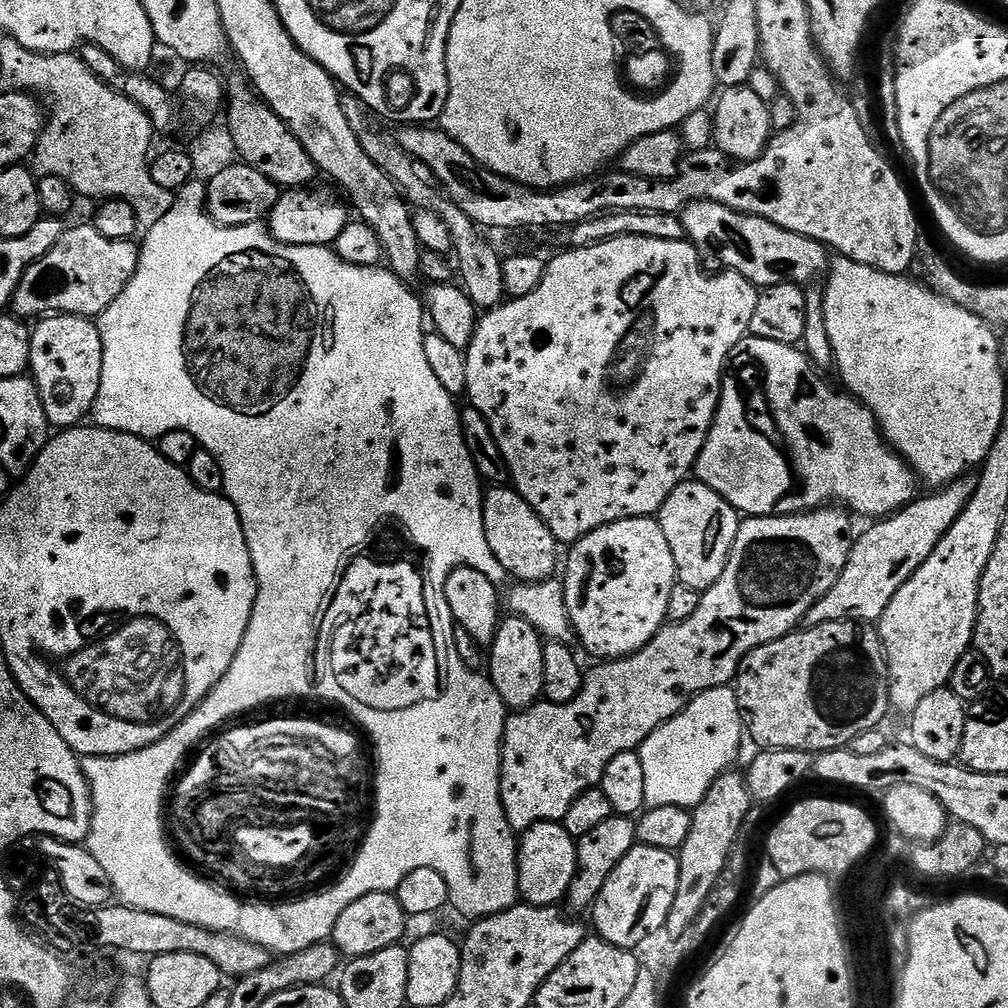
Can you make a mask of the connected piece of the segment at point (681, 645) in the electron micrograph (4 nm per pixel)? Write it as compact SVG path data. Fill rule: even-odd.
M825 506L819 510L802 512L795 516L750 516L740 521L738 538L730 550L730 558L726 562L726 570L722 570L722 578L714 582L707 592L699 597L700 600L693 610L692 616L685 620L680 620L677 624L673 622L665 623L664 627L657 632L656 636L642 650L638 650L633 656L621 656L620 659L611 662L600 662L593 672L589 671L584 677L582 690L570 702L565 704L549 704L547 702L537 702L527 711L520 710L515 714L509 715L505 719L504 742L500 749L500 801L504 807L504 819L512 827L513 833L523 834L536 824L546 824L549 822L563 821L566 810L571 804L580 797L583 792L589 788L597 787L606 770L610 766L610 758L614 758L623 752L635 752L643 744L644 739L658 726L662 726L670 718L679 714L685 706L688 705L689 698L697 696L700 692L723 688L731 685L736 679L736 671L740 668L740 663L758 646L774 642L783 636L789 636L797 631L798 626L803 625L808 618L808 611L817 604L838 582L846 562L852 557L852 545L854 543L854 532L852 536L852 524L847 520L849 517L843 511L835 512L835 507Z

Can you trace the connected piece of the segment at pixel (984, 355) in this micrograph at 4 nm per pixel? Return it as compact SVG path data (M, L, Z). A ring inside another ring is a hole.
M841 259L839 263L837 268L835 265L831 269L830 275L827 277L827 280L829 279L828 288L823 289L823 294L826 334L830 338L834 368L840 371L840 376L844 379L843 387L874 413L884 439L908 461L909 468L923 483L925 480L928 484L936 484L932 486L947 486L953 480L961 479L967 473L964 472L967 468L972 468L975 464L976 467L983 465L984 461L988 459L990 450L1000 433L1002 422L1006 419L1004 376L1000 373L1000 356L996 353L996 336L992 333L995 331L979 317L962 310L962 306L945 300L944 297L933 292L927 284L919 279L908 280L907 275L891 276L874 270L870 266L855 264L852 260Z

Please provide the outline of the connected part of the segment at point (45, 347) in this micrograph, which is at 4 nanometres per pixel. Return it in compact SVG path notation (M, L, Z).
M49 314L39 321L37 328L31 329L32 345L28 366L30 379L36 384L40 401L49 425L56 430L71 430L81 423L85 415L96 405L96 395L102 378L102 346L100 329L91 319L82 316Z

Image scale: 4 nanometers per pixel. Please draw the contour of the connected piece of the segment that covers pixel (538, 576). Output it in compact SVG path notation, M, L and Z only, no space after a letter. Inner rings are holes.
M492 488L483 493L484 529L486 542L494 550L494 558L504 568L509 577L520 582L546 580L553 575L556 568L556 548L558 541L550 534L544 519L536 513L515 488Z

